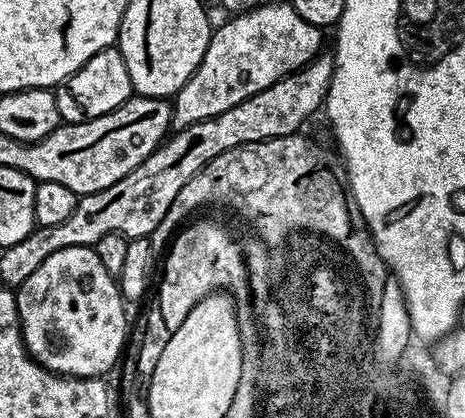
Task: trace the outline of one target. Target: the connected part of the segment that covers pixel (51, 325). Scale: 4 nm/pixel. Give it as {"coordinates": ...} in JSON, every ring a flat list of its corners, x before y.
{"coordinates":[[80,245,79,247,63,247,59,251,55,251,55,255,47,255,47,259,43,259,43,263,39,263,39,267,35,267,34,273,25,280,22,285,16,286,17,295,17,314,21,320,21,337,25,340,25,349,33,360,38,361,45,369,49,369,52,373,59,373,63,377,99,377,104,378,105,372,112,367,118,360,123,357,125,348,125,338,127,336,127,328,125,329,125,308,127,302,121,296,121,290,118,282,107,271,107,267,103,267,103,263,99,259,96,248,88,245]]}

